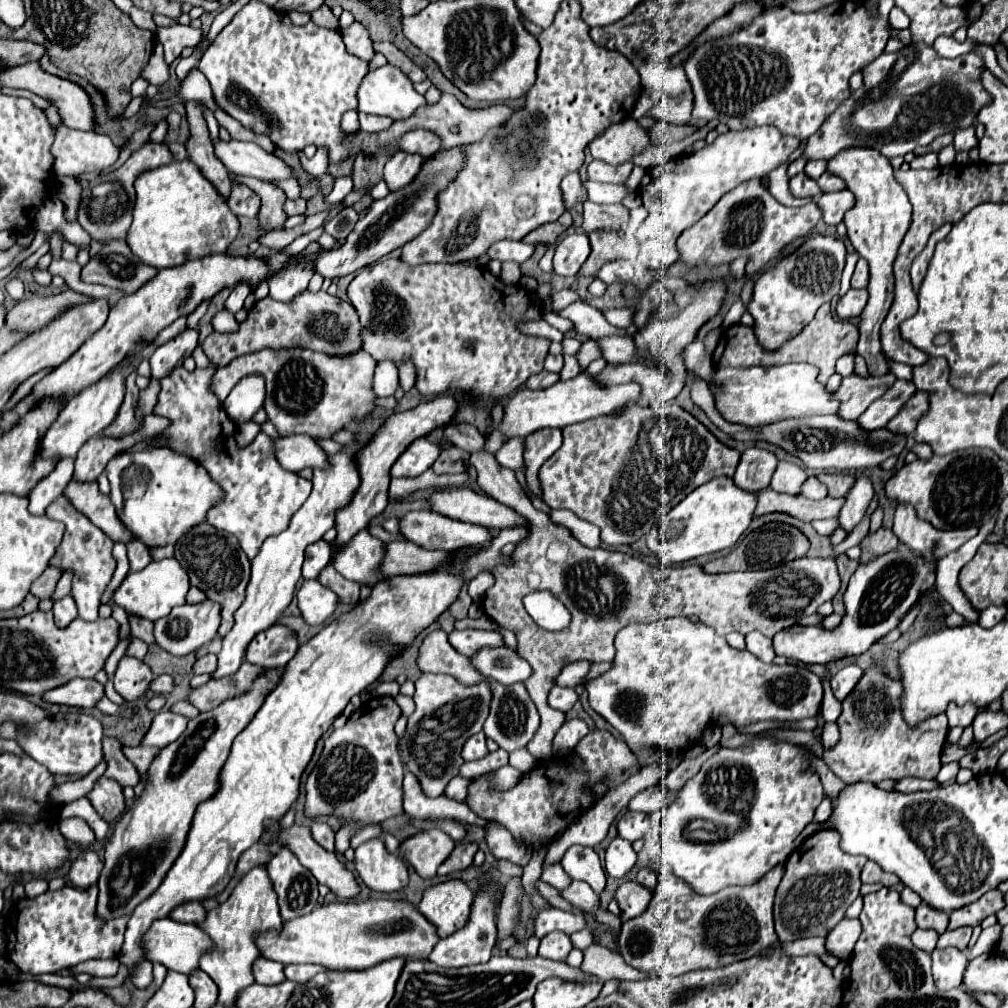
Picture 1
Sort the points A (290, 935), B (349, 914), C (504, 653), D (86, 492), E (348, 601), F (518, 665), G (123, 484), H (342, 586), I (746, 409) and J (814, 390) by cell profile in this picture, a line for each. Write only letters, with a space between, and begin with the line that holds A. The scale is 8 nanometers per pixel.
A B
C F
D
E H
G
I J

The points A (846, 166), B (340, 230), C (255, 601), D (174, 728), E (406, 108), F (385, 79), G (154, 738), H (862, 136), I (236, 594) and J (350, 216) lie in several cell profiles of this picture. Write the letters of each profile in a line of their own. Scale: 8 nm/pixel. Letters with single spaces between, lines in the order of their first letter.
A
B J
C
D G
E F
H
I

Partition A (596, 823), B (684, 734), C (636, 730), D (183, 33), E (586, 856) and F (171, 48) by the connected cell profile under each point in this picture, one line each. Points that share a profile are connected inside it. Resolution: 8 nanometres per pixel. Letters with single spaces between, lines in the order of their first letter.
A
B C
D F
E

